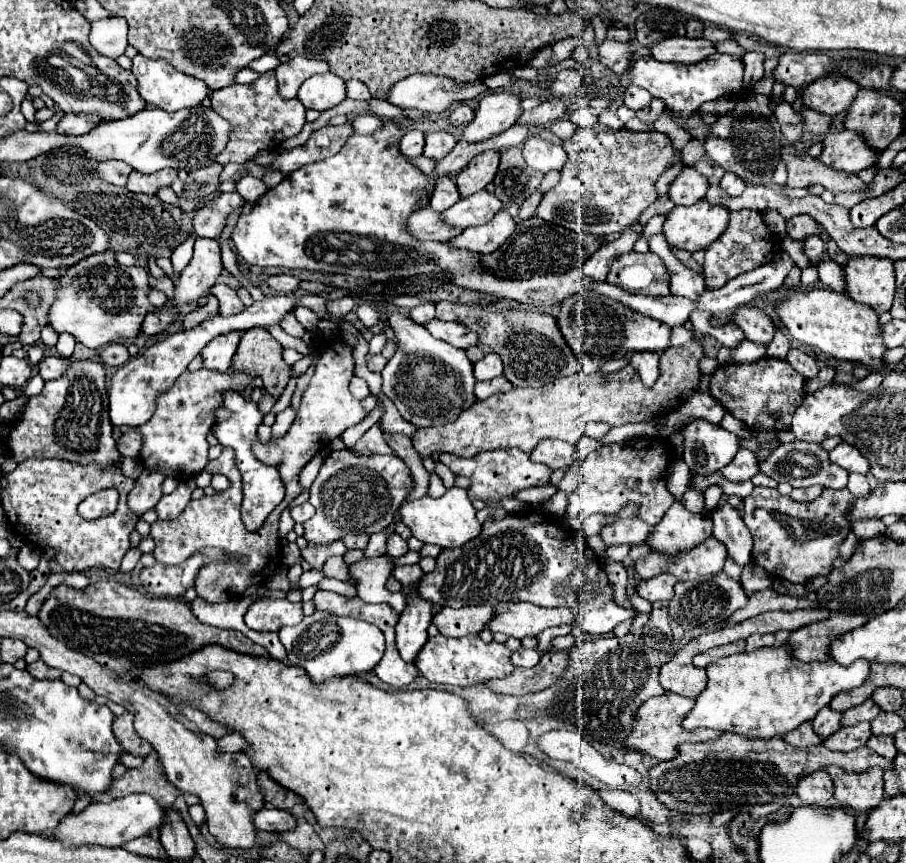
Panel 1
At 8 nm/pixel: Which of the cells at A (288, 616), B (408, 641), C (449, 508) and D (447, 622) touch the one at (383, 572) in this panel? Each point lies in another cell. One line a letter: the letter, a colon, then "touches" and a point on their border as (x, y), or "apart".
A: apart
B: touches (405, 601)
C: apart
D: apart

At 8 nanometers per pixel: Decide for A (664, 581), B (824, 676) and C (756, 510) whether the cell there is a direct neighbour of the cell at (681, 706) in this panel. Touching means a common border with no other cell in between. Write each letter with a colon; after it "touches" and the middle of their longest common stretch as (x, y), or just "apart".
A: apart
B: touches (698, 727)
C: apart

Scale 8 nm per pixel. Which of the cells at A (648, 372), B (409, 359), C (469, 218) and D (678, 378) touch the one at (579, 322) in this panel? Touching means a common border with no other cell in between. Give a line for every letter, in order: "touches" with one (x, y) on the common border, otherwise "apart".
A: touches (644, 351)
B: apart
C: apart
D: touches (590, 373)

